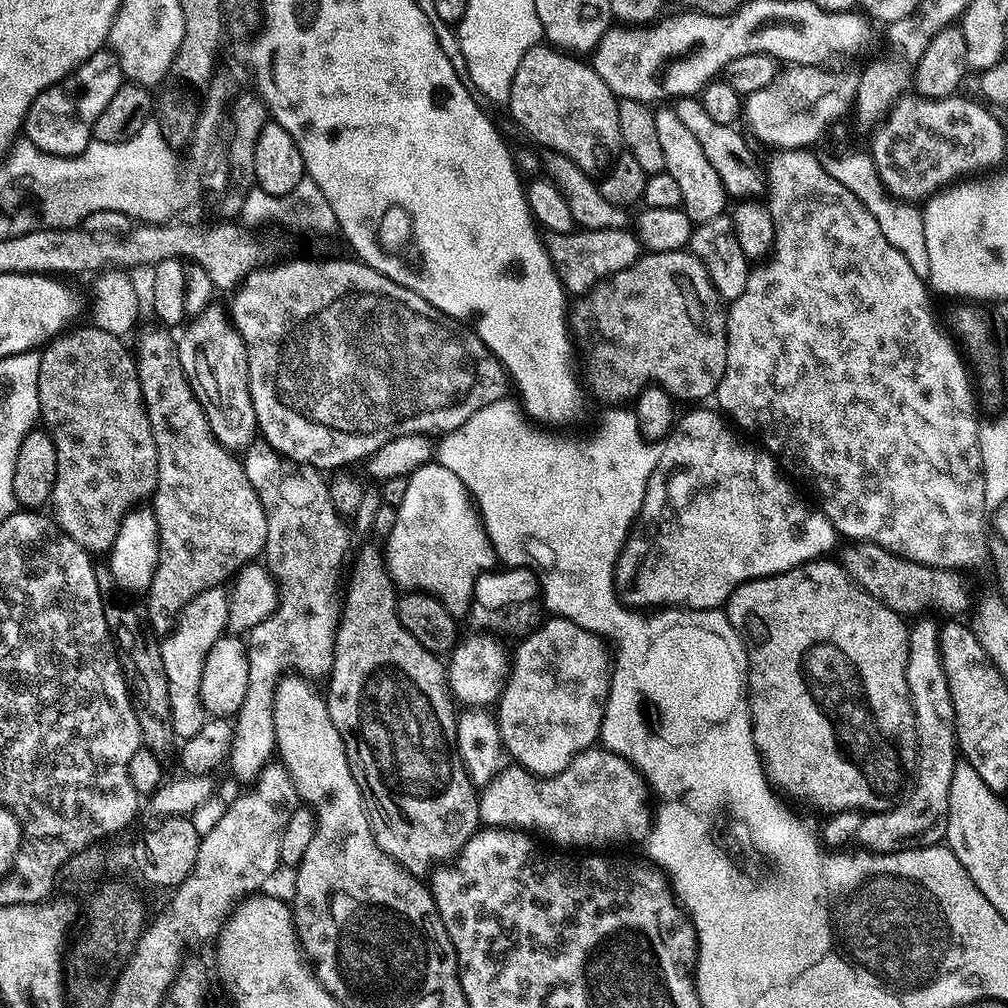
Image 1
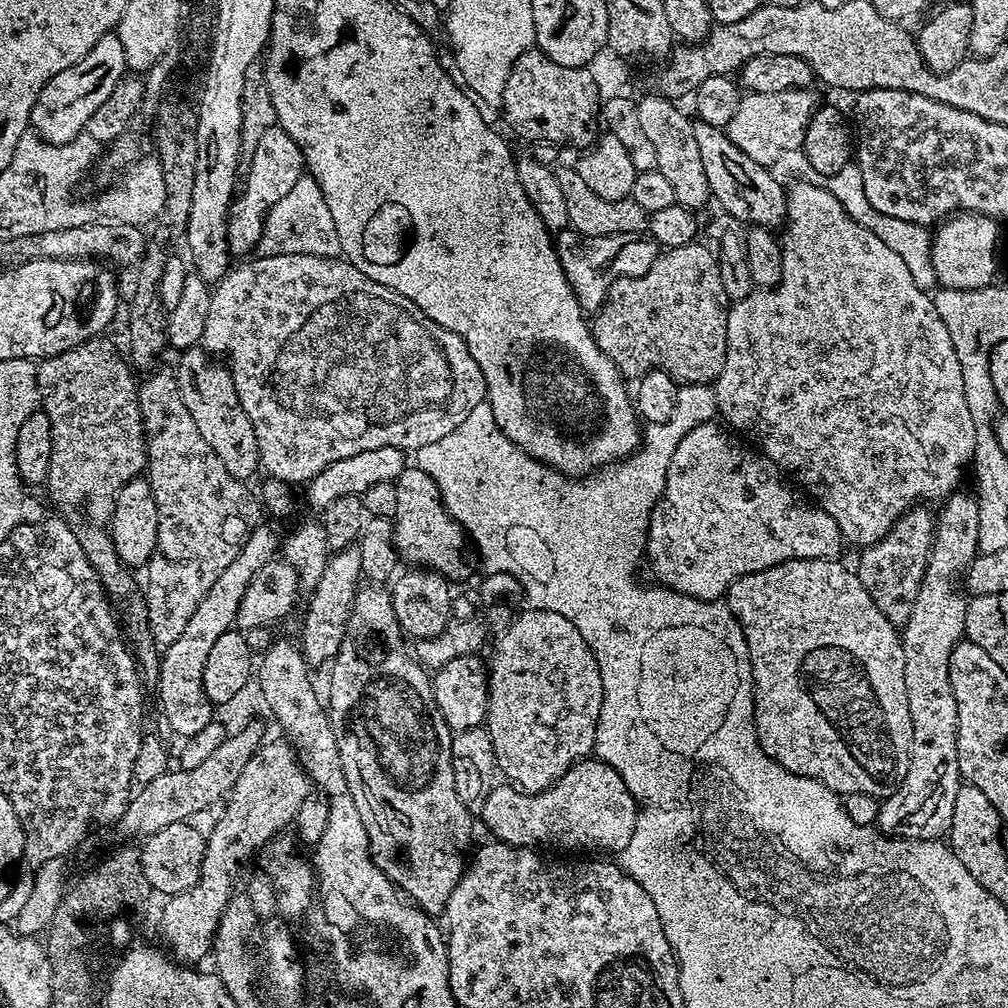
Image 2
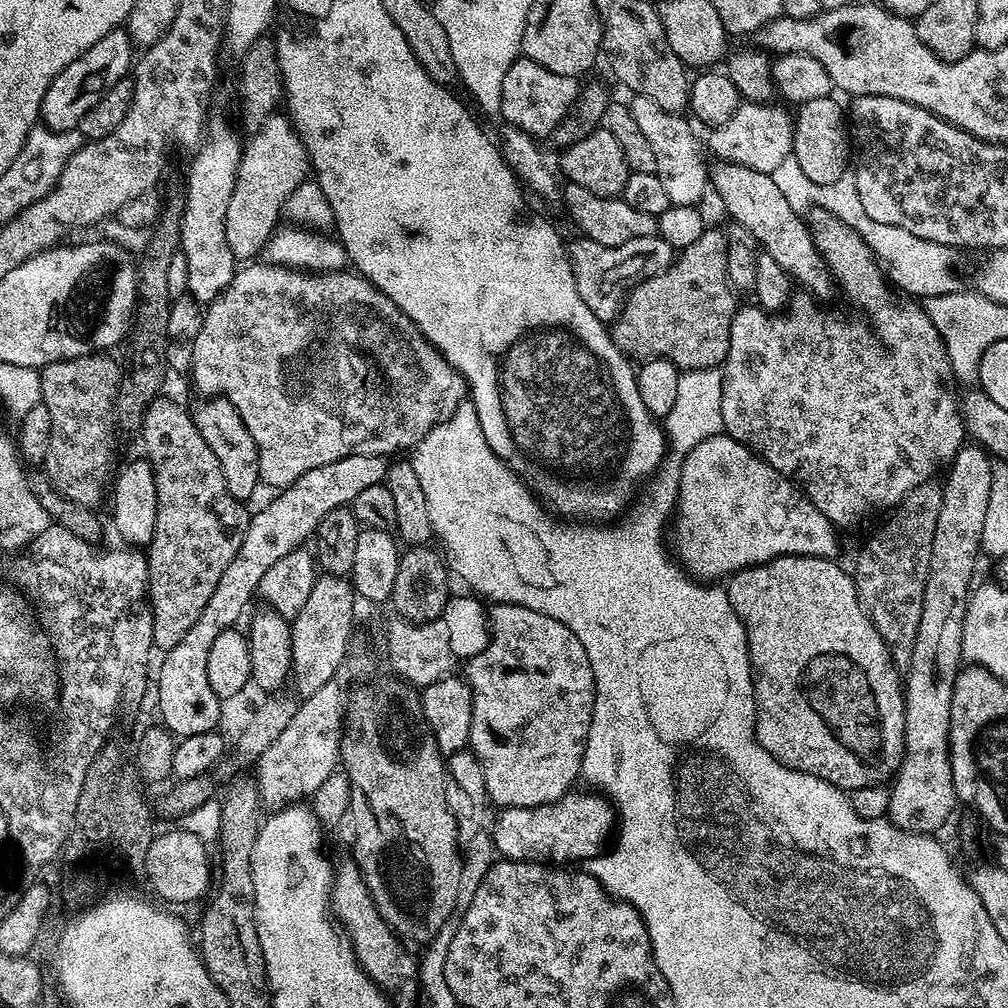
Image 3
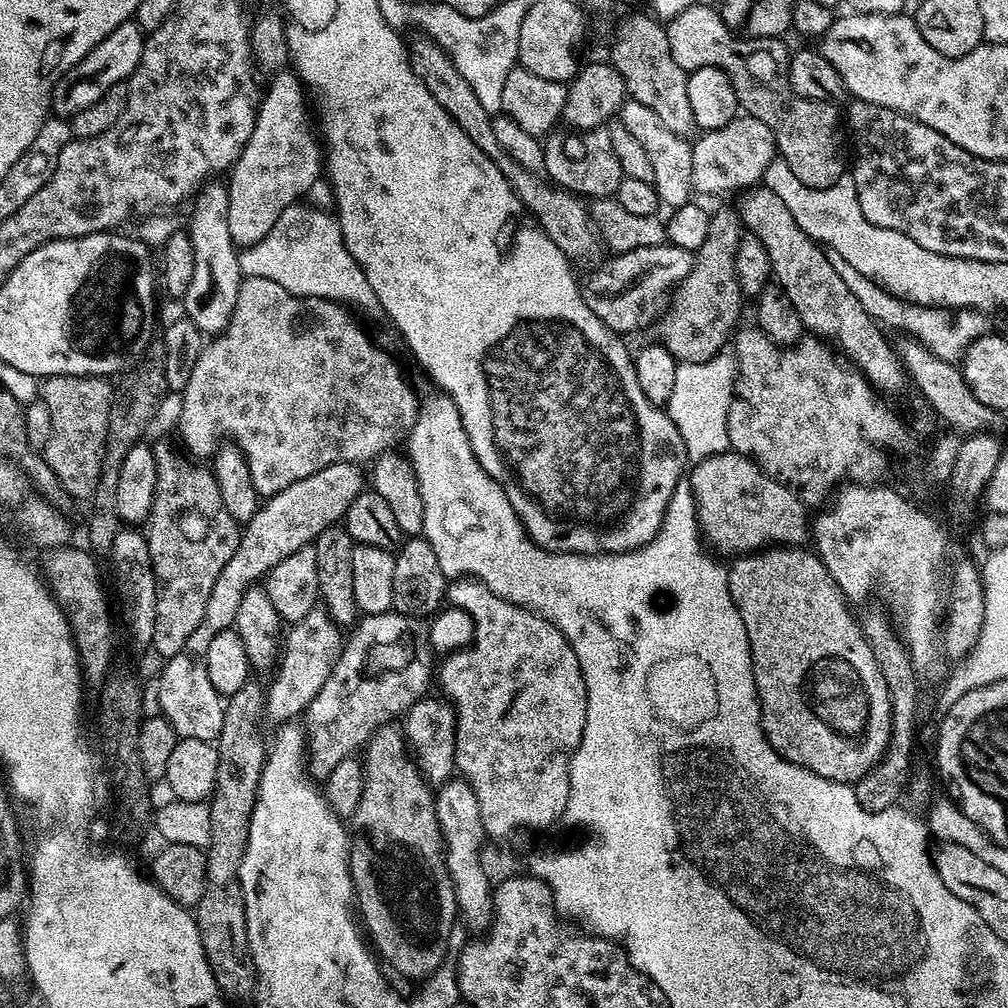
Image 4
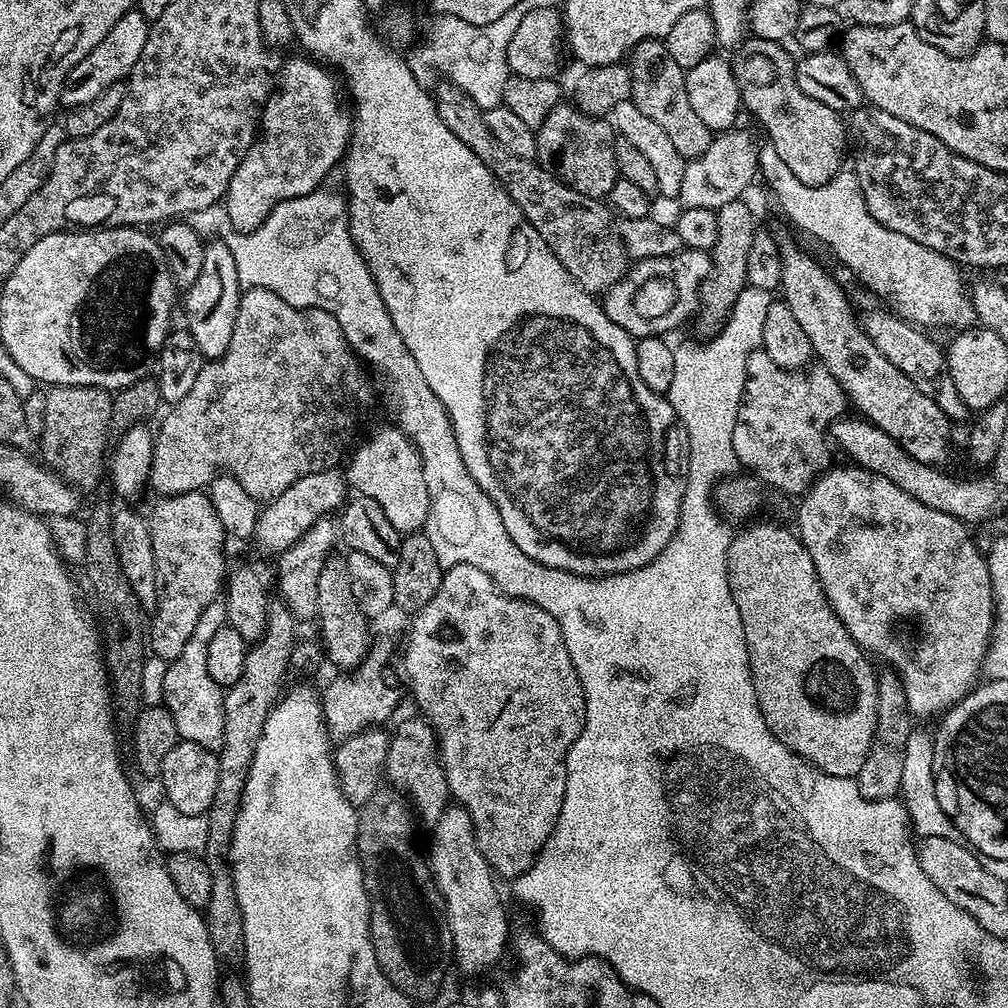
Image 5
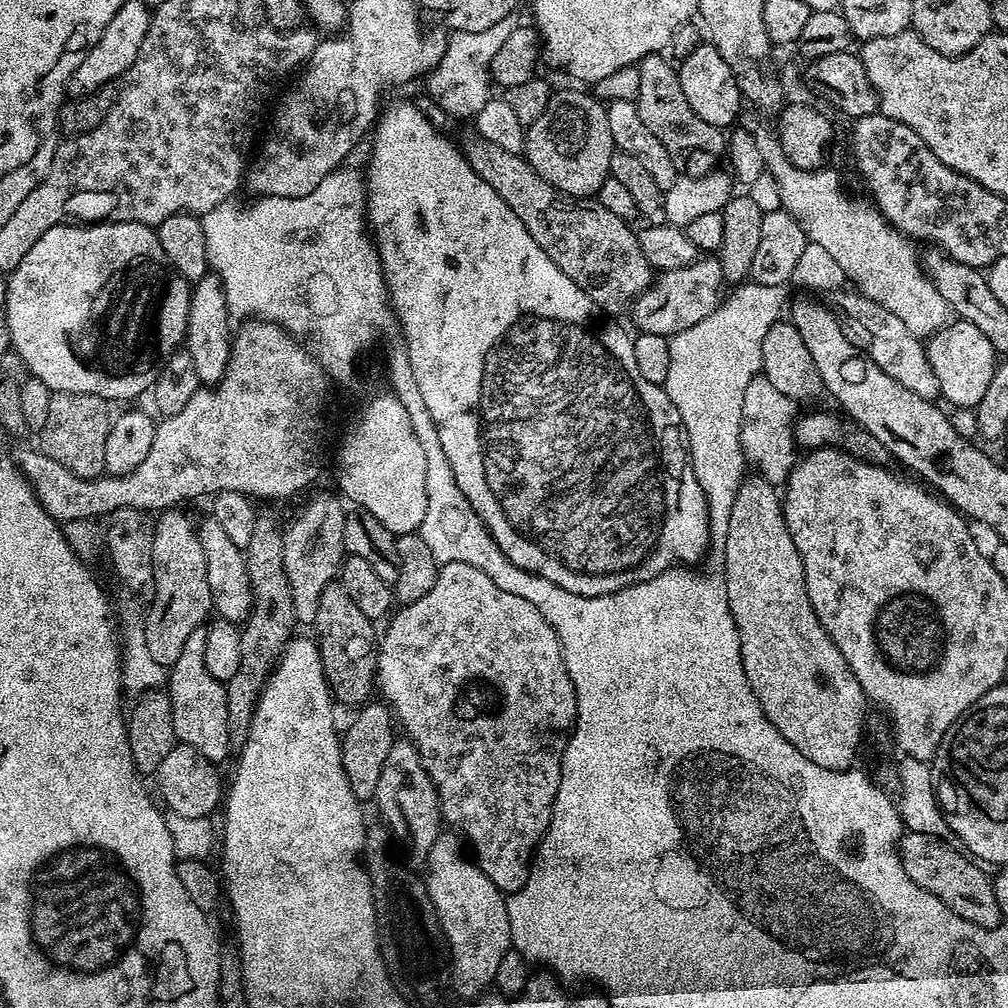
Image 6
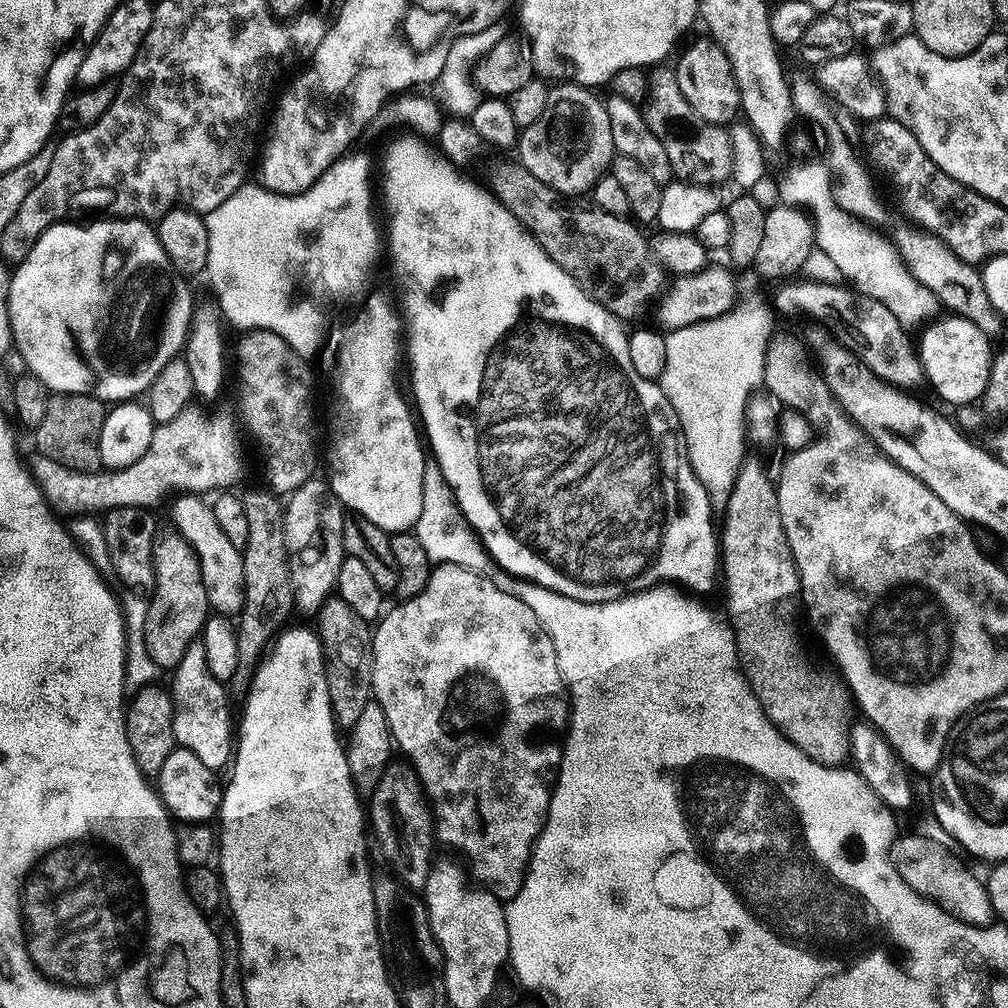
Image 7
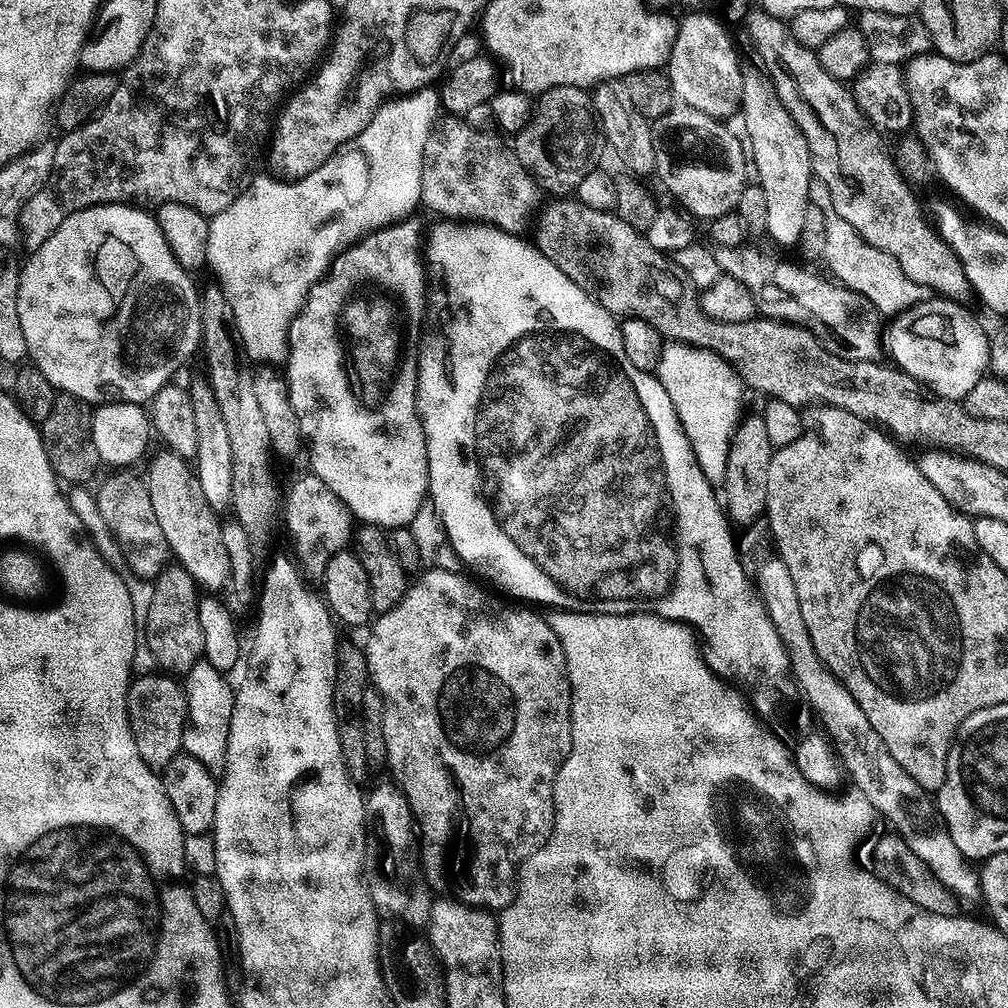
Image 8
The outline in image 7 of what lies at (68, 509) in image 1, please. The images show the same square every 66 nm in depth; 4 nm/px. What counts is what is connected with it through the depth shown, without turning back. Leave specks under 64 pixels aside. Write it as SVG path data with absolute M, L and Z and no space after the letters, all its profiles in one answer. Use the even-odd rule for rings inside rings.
M69 392L49 395L46 415L42 417L42 422L34 430L35 451L41 456L52 458L54 462L70 470L101 471L100 435L105 415L105 401L98 400L95 396L83 396Z

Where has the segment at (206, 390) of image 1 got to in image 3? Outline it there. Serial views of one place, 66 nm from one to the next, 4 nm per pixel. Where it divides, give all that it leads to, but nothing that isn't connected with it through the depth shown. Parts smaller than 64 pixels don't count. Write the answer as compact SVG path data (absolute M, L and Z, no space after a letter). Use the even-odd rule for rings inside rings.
M208 398L194 411L196 428L202 434L206 446L214 450L214 458L218 458L218 466L222 466L222 478L226 478L226 490L230 490L233 498L241 502L256 492L256 484L261 483L260 467L258 466L258 446L254 446L254 438L250 430L242 422L238 410L223 398Z

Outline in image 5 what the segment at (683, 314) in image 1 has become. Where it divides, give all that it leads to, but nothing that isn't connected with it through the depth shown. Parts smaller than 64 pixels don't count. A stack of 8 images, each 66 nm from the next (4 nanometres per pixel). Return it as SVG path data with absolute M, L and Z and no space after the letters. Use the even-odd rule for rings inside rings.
M741 198L734 202L726 202L726 206L716 209L718 214L718 240L714 242L712 251L712 272L704 280L700 288L700 306L694 325L701 332L701 337L711 338L724 327L725 320L732 313L736 299L741 290L748 284L746 274L746 258L750 258L750 242L758 231L756 216L747 204L747 199Z

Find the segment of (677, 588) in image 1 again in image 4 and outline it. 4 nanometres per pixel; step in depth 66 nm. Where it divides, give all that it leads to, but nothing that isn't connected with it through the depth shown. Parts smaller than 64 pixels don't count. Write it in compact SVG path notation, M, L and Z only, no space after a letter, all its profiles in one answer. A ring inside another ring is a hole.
M729 450L708 456L693 468L696 469L692 472L690 483L696 499L696 521L700 524L701 537L717 553L747 554L769 546L800 546L809 539L810 512L804 501L782 482L767 476L750 457Z

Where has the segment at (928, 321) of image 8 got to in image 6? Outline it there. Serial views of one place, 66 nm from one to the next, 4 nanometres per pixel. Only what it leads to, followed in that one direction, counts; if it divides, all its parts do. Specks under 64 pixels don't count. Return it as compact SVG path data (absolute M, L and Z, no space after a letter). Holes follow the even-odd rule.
M957 319L927 341L926 355L936 375L938 392L940 388L941 394L949 400L950 405L975 409L976 404L982 402L982 394L986 394L990 380L994 378L998 353L990 338L986 338L986 334L978 330L978 326Z

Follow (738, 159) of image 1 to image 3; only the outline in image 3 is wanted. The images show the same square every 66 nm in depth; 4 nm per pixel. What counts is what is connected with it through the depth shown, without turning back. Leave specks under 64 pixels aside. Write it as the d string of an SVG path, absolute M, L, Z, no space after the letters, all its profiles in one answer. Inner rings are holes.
M716 162L710 168L710 184L714 192L720 195L725 210L732 215L731 219L746 226L746 230L754 234L757 245L770 254L770 258L774 258L774 262L778 262L778 266L799 287L801 284L808 291L805 293L820 302L831 296L832 288L834 292L832 273L812 241L811 227L800 221L803 220L801 213L795 212L790 202L786 202L782 190L774 186L774 178L769 173L747 168L744 164Z

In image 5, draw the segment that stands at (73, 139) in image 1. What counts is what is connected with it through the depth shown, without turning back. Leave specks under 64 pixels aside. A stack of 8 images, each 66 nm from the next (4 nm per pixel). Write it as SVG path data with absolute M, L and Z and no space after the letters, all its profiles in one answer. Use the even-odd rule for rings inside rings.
M138 10L122 14L122 18L118 18L118 22L110 26L110 34L106 34L106 38L102 38L102 42L91 48L86 58L82 58L82 62L78 62L70 70L70 74L66 74L66 78L60 83L60 104L65 109L86 106L86 102L98 98L98 94L102 94L106 86L127 81L142 54L142 46L146 46L149 27L150 21Z

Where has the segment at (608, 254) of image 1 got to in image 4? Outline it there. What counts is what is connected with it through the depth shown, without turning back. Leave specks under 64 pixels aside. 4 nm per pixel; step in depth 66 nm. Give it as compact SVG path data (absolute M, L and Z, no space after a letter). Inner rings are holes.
M667 242L658 246L640 246L638 250L613 255L597 272L583 277L582 291L586 306L610 326L610 330L621 334L636 332L657 319L656 303L667 297L690 274L694 263L693 253Z

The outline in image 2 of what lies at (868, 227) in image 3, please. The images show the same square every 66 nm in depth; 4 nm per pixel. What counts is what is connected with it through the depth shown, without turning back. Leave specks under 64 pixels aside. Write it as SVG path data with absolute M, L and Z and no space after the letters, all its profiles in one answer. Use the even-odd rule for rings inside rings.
M853 162L847 168L842 169L837 176L831 177L830 191L836 195L844 207L853 214L858 214L859 219L871 228L894 254L902 257L902 262L906 262L906 267L910 269L910 275L914 277L914 282L919 288L932 290L937 287L936 274L932 265L932 238L933 233L921 224L914 222L902 222L900 218L890 218L886 214L878 214L874 209L868 207L868 199L862 190L862 174L859 164Z

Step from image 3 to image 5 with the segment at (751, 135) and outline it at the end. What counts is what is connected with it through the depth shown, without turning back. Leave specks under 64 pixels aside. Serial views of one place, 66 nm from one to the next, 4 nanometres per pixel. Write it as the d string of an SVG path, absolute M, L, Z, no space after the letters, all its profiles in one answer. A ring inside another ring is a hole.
M729 130L713 135L710 146L697 160L689 160L684 165L679 203L684 208L706 206L721 208L726 202L734 202L745 195L748 183L758 176L758 144L752 141L748 132Z

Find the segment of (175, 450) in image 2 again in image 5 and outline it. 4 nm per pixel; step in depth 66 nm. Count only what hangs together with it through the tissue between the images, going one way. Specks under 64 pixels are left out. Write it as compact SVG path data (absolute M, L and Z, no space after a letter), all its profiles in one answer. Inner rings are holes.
M203 491L165 496L155 502L147 521L154 546L156 606L146 624L146 644L151 655L170 661L190 642L202 610L221 595L226 533L212 500Z

